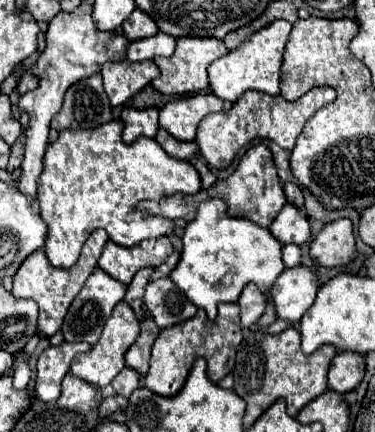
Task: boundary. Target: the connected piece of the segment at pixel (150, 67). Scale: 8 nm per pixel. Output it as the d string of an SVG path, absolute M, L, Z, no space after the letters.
M120 60L106 62L100 74L104 78L104 90L110 98L110 104L120 106L136 92L140 92L146 84L150 84L156 76L160 76L160 70L154 62Z

